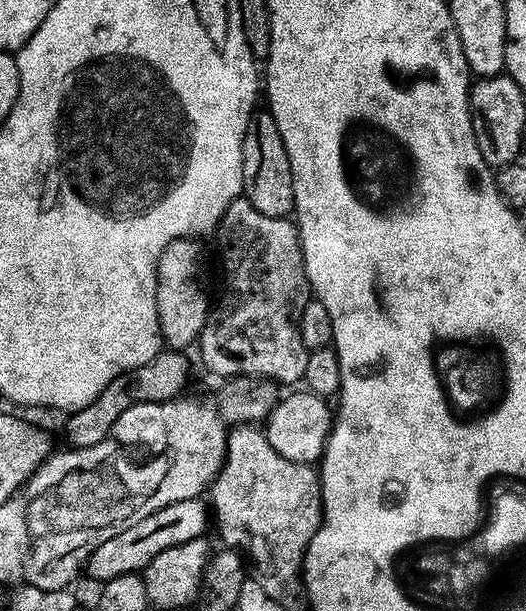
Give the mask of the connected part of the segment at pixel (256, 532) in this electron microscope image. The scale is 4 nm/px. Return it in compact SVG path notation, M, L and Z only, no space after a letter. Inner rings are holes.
M237 424L232 427L231 430L228 431L228 451L224 453L224 464L221 466L220 471L216 474L216 478L213 480L211 487L210 487L210 495L212 494L212 502L210 498L210 514L211 517L214 519L214 530L216 526L216 530L220 533L220 538L224 541L223 545L228 548L235 548L237 551L244 552L244 549L248 549L247 557L250 559L252 557L252 562L254 565L257 566L258 569L261 570L262 573L265 574L266 577L269 578L272 582L277 582L278 585L281 586L284 590L289 590L290 593L296 594L300 590L300 576L302 580L302 571L305 569L306 566L306 555L309 553L309 546L313 542L313 538L315 537L316 533L320 528L320 518L324 514L324 509L322 508L322 504L320 503L320 475L317 473L315 469L307 462L295 462L294 460L286 460L286 456L278 456L278 452L274 452L274 448L270 448L270 440L268 439L267 433L263 429L257 428L255 425L252 424Z

